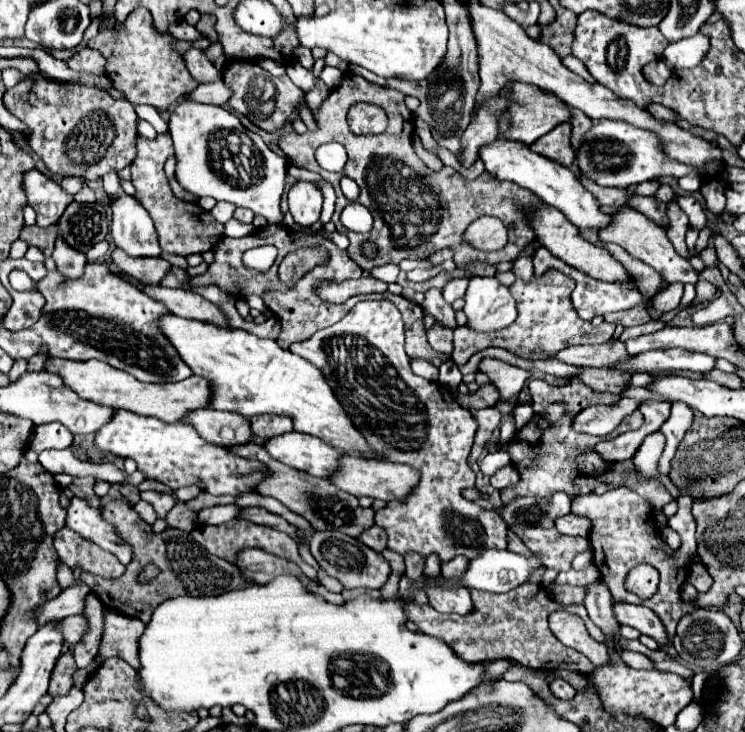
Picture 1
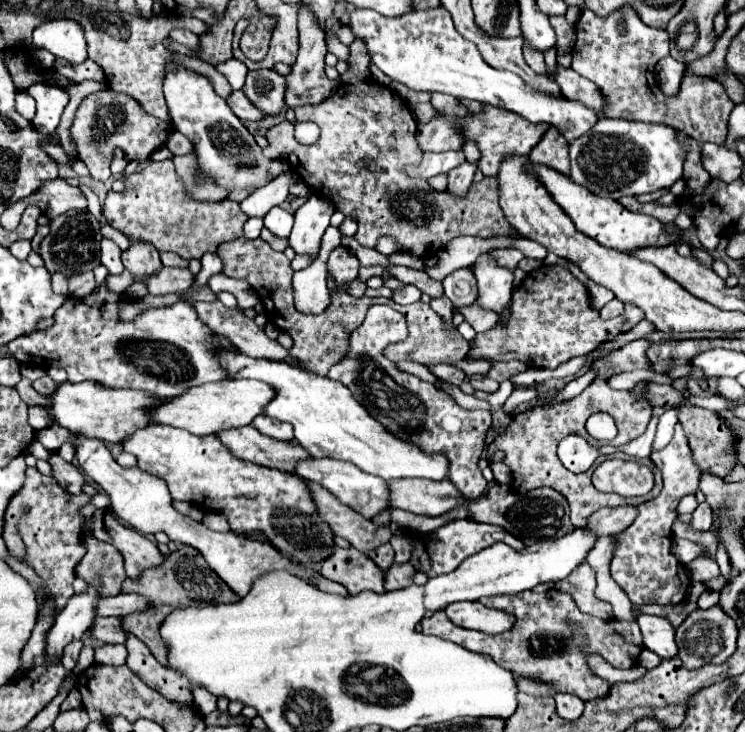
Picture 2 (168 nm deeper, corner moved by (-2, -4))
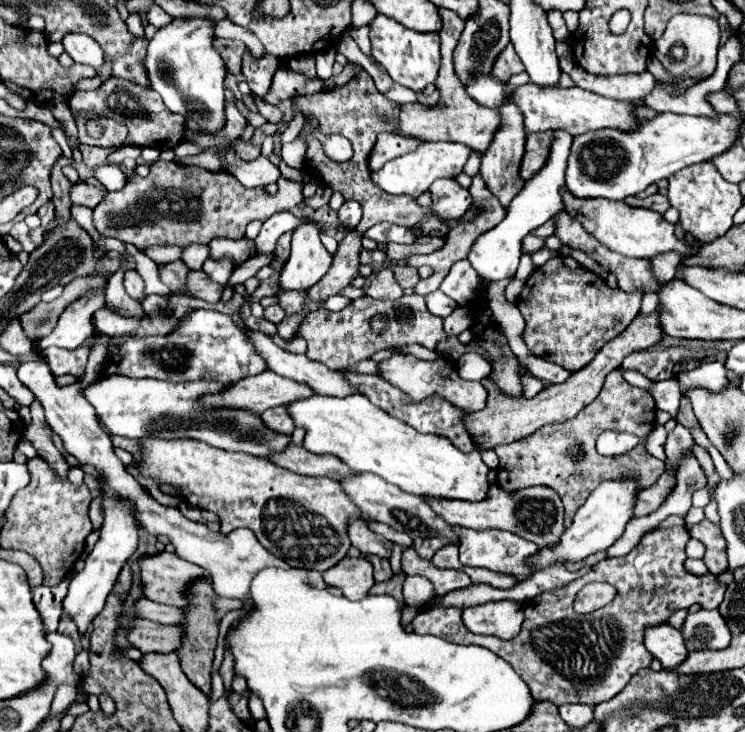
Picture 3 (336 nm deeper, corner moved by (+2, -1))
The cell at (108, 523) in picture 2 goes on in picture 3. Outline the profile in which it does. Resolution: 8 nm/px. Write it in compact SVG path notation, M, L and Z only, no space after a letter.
M168 551L156 555L142 555L138 563L140 563L140 581L144 597L164 605L186 607L188 601L182 595L184 587L192 579L204 575L204 569Z

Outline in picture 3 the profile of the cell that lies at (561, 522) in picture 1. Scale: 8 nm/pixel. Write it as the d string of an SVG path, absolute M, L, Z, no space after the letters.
M664 473L656 485L648 487L648 489L642 489L636 497L636 505L634 505L634 513L632 517L644 517L652 511L656 511L660 507L660 503L668 497L668 493L672 491L672 485L674 485L674 479Z

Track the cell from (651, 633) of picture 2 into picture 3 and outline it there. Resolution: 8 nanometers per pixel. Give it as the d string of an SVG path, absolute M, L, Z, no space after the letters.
M662 623L660 627L646 627L644 645L650 655L658 659L666 669L680 665L688 655L680 631L668 623Z

